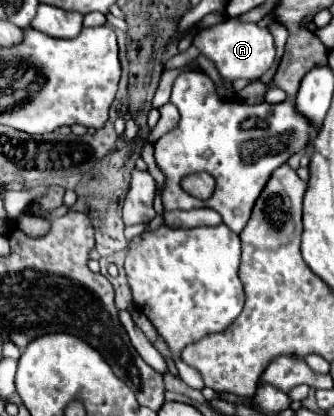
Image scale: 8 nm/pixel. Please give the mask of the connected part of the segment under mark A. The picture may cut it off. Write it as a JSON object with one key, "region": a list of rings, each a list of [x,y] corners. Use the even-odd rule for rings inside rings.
{"region":[[[226,17],[222,23],[200,29],[194,35],[192,45],[200,51],[200,55],[216,65],[218,73],[226,81],[258,79],[272,67],[276,57],[276,45],[270,29],[260,27],[258,23],[242,23],[238,17]]]}

